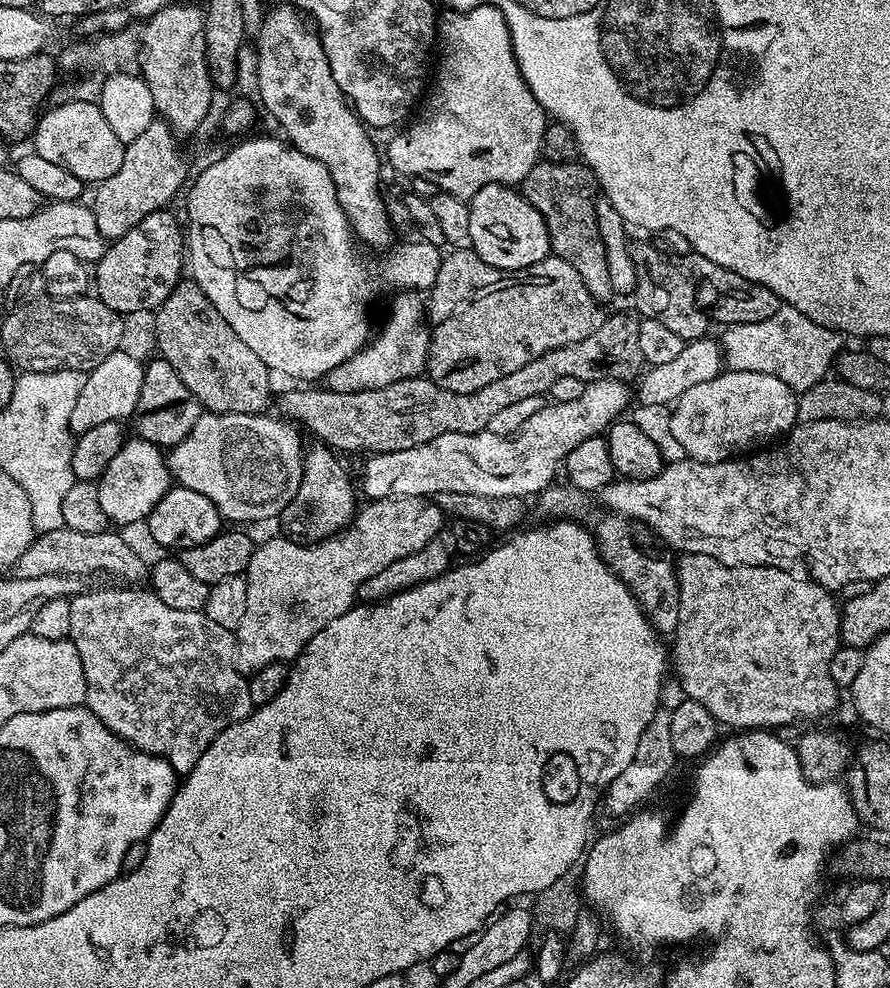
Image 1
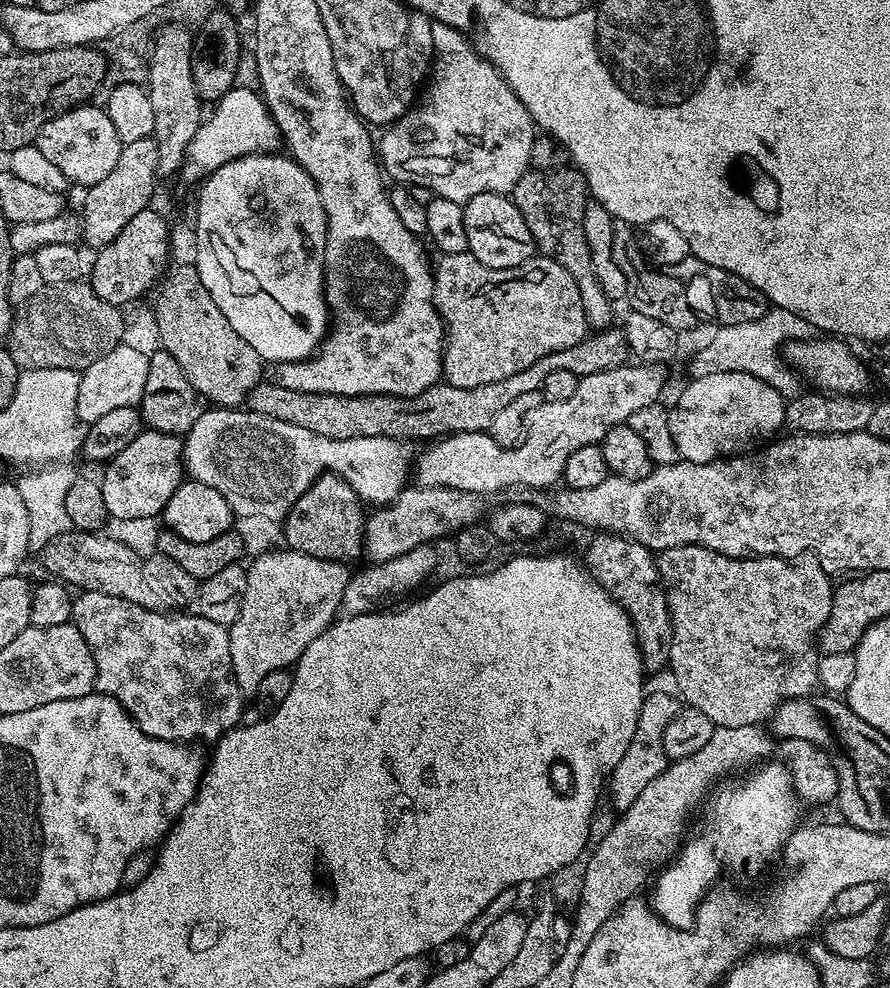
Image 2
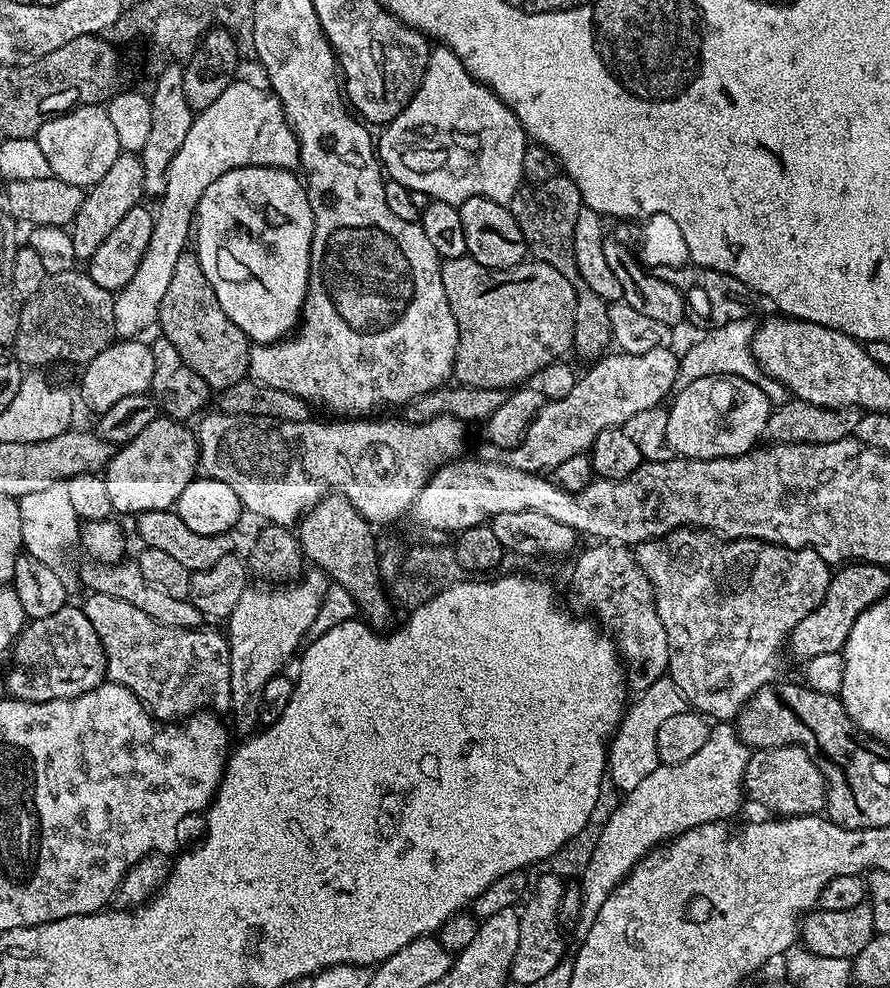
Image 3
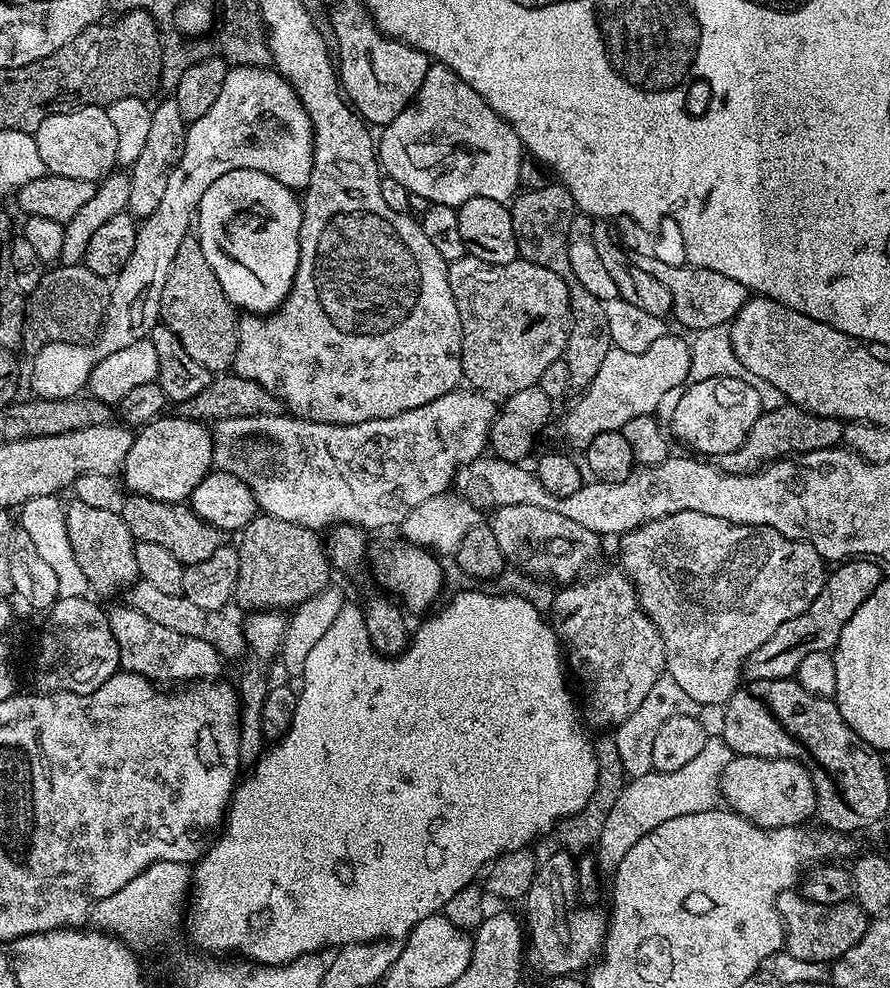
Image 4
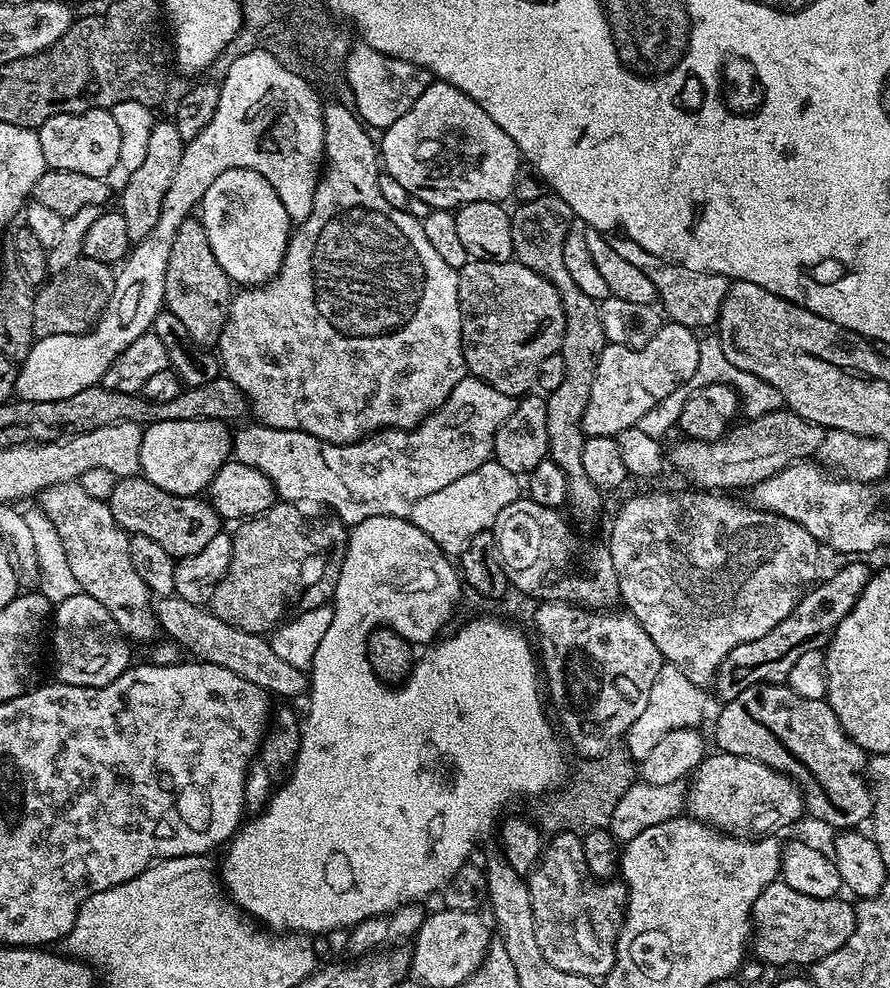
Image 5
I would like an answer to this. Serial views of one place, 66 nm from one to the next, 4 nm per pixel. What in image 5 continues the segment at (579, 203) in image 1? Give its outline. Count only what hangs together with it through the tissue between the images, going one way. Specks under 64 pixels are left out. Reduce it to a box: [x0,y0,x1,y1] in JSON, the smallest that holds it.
[511,194,608,520]

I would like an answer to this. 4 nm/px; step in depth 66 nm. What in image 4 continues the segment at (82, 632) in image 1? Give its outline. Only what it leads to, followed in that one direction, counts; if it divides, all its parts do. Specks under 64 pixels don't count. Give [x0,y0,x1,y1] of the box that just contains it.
[106,606,222,686]

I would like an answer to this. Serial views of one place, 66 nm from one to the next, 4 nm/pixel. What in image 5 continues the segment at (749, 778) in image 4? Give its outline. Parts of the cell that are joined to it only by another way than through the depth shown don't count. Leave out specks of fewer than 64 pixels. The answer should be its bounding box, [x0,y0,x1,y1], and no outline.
[686,751,805,838]

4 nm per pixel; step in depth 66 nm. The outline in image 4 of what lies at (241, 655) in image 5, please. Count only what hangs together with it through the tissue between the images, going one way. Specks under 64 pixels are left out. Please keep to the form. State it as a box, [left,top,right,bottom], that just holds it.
[131,579,246,661]

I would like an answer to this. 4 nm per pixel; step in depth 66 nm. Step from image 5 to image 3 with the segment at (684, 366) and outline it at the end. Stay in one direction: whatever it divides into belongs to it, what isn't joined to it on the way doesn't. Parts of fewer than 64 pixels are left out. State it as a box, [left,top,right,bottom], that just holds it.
[507,347,680,474]

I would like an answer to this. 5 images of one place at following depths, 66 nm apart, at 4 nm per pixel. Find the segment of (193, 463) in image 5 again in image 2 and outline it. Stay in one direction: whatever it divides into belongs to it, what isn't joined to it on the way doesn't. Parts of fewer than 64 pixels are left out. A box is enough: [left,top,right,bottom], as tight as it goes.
[100,431,186,521]

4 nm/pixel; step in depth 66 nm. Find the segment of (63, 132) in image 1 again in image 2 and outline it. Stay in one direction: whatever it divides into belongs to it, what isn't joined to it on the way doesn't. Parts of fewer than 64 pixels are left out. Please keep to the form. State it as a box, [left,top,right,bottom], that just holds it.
[35,106,121,186]

